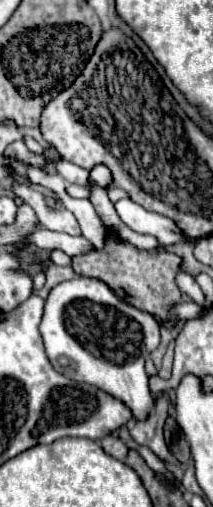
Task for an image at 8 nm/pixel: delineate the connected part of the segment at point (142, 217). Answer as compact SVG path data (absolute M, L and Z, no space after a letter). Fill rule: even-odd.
M120 199L114 205L116 205L116 211L118 211L120 219L132 231L156 237L162 247L180 245L180 243L186 243L190 239L170 217L146 211L144 207L134 203L132 199Z

